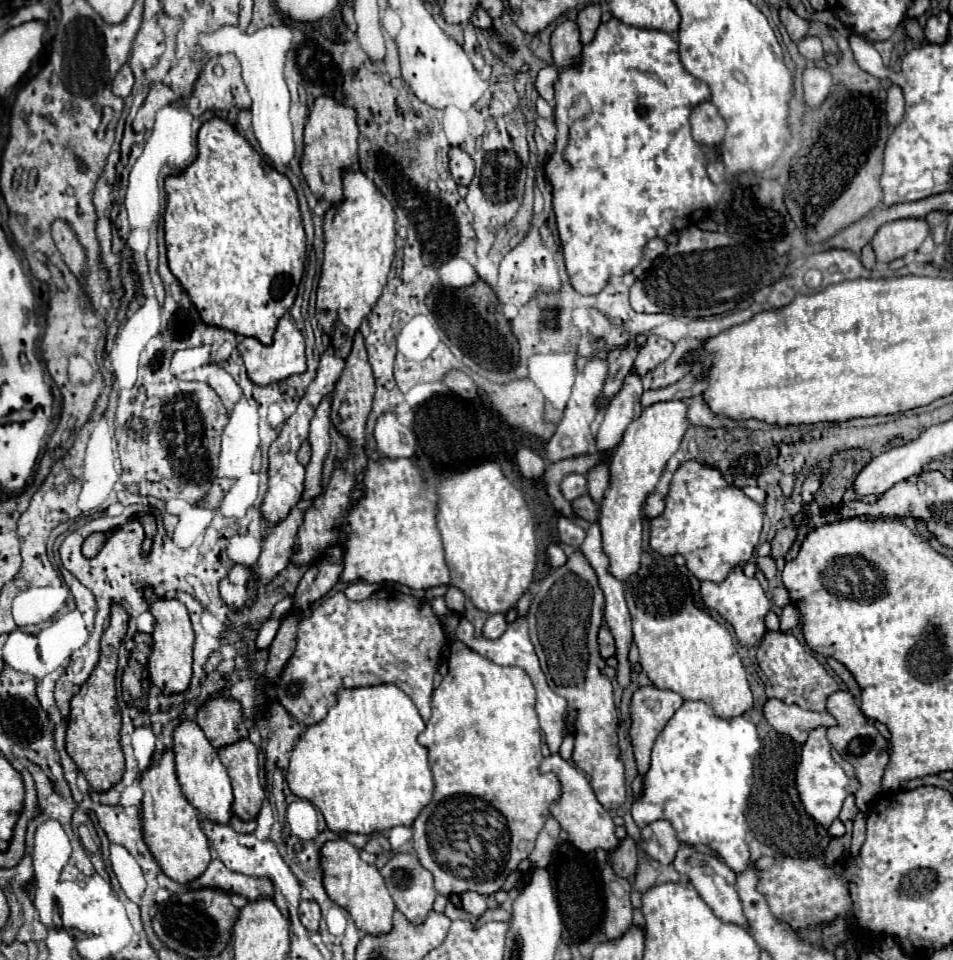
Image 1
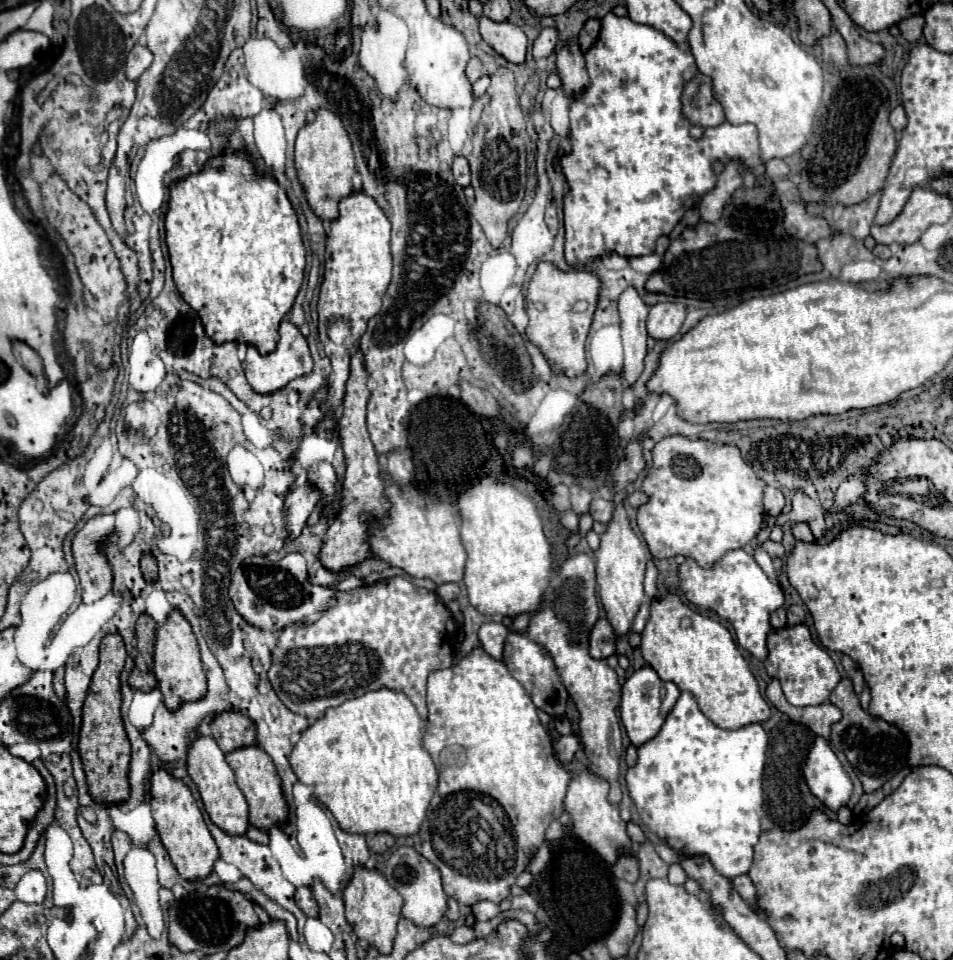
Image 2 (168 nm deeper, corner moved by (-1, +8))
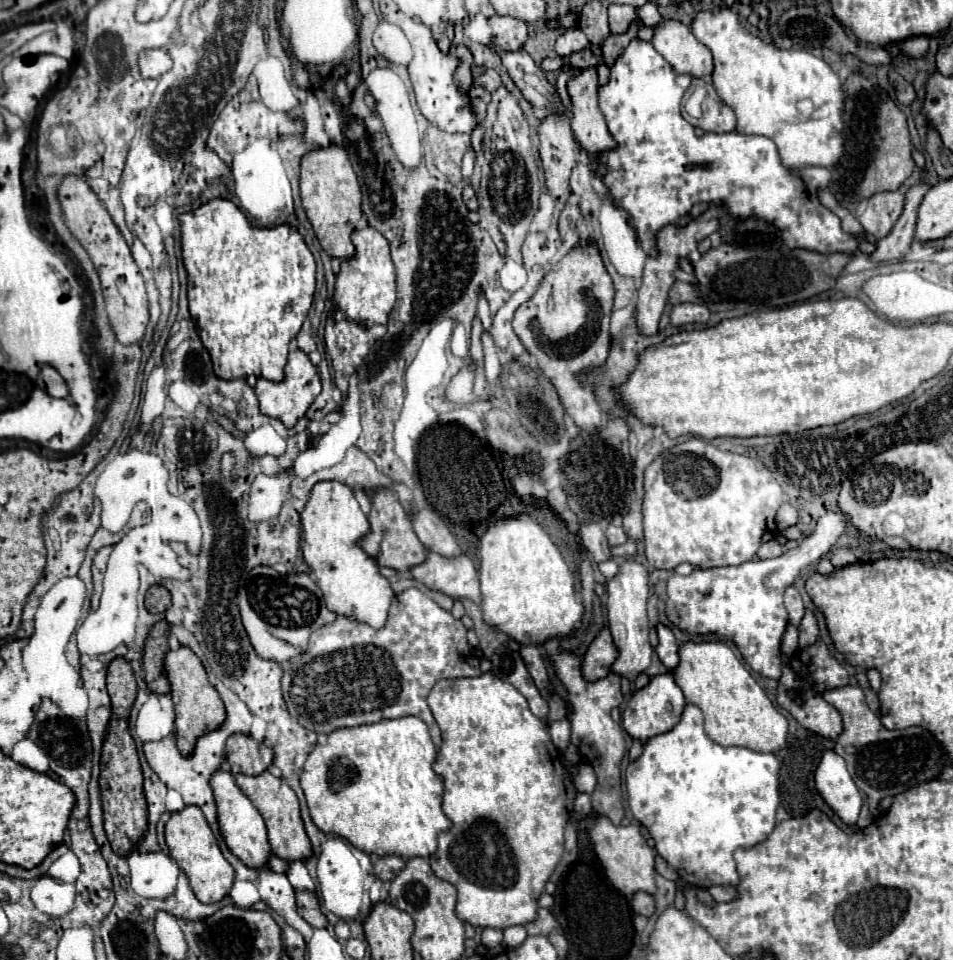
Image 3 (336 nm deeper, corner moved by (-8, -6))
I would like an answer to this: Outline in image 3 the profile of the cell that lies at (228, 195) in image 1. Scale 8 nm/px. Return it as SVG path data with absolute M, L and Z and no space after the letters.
M211 200L203 206L199 206L197 210L189 212L189 214L181 214L179 216L181 222L181 246L183 246L183 262L189 274L189 310L191 310L191 318L195 322L197 334L203 342L203 346L207 348L211 362L213 362L213 372L223 378L223 380L235 380L235 378L247 378L247 376L257 376L257 378L265 378L271 382L279 382L285 378L285 364L287 364L287 352L289 352L289 342L299 334L301 324L311 308L313 302L313 294L315 294L315 260L313 254L309 252L307 244L303 242L303 238L299 236L299 232L291 226L275 226L275 228L255 228L249 224L249 220L245 218L245 214L231 202L231 200Z

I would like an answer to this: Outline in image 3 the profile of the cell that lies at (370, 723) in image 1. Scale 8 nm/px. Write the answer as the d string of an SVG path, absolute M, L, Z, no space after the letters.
M405 716L397 720L381 720L371 726L339 728L327 736L325 744L317 744L307 756L301 772L301 788L313 824L325 832L349 840L367 854L401 856L411 860L431 856L437 850L437 836L451 828L451 820L441 810L443 782L433 772L437 748L423 720Z

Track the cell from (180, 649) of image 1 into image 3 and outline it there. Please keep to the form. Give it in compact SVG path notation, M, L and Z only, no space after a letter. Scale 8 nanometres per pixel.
M179 648L175 652L169 652L165 658L165 670L171 682L171 696L175 702L175 740L179 752L187 758L191 756L191 750L195 750L195 742L203 734L217 730L227 718L227 714L223 700L207 680L201 660L189 648Z

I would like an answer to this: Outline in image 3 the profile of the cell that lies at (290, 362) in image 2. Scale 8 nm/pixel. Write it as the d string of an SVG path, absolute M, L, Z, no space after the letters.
M295 350L295 352L289 352L289 362L285 366L285 380L269 382L269 380L259 378L257 386L255 386L255 394L259 398L263 414L281 420L287 428L293 428L297 424L297 420L305 416L305 412L309 410L313 400L321 394L321 380L319 380L317 368L309 360L309 356L301 350Z

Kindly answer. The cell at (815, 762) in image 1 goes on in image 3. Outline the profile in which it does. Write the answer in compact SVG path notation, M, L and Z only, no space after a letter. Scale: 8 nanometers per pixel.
M827 750L815 770L815 786L821 798L831 806L831 810L845 822L855 824L859 818L859 810L863 806L863 798L847 772L845 760Z

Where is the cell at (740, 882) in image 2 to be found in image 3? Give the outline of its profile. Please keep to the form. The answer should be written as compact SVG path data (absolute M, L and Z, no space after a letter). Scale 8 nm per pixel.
M711 886L707 892L715 898L715 902L729 902L735 898L735 888L733 886Z

